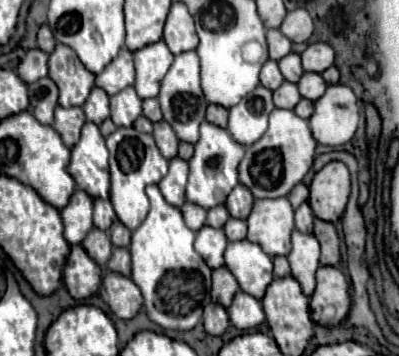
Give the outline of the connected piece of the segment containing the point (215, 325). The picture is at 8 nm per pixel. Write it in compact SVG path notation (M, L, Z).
M207 303L203 313L203 325L209 335L223 335L223 331L229 327L229 315L225 307L219 307L219 303Z

